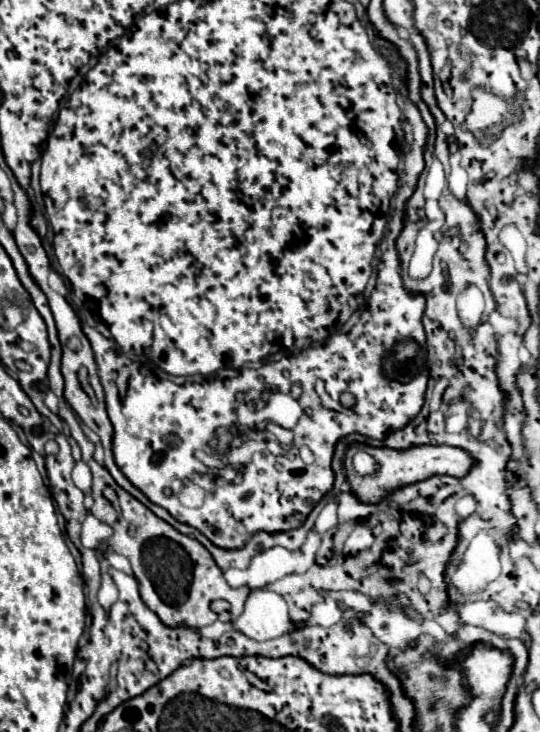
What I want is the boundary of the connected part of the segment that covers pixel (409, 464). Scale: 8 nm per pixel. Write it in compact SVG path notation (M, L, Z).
M413 445L409 449L389 449L389 447L381 447L379 449L371 449L371 453L377 457L377 461L381 463L381 471L377 475L369 475L369 477L359 477L353 467L351 467L351 457L355 453L355 447L349 447L343 459L343 467L345 467L345 477L347 483L351 487L351 493L355 493L355 497L363 503L379 503L383 501L389 493L393 493L395 489L425 481L433 475L453 475L453 477L463 477L471 465L475 463L475 459L457 447L447 447L447 445Z

